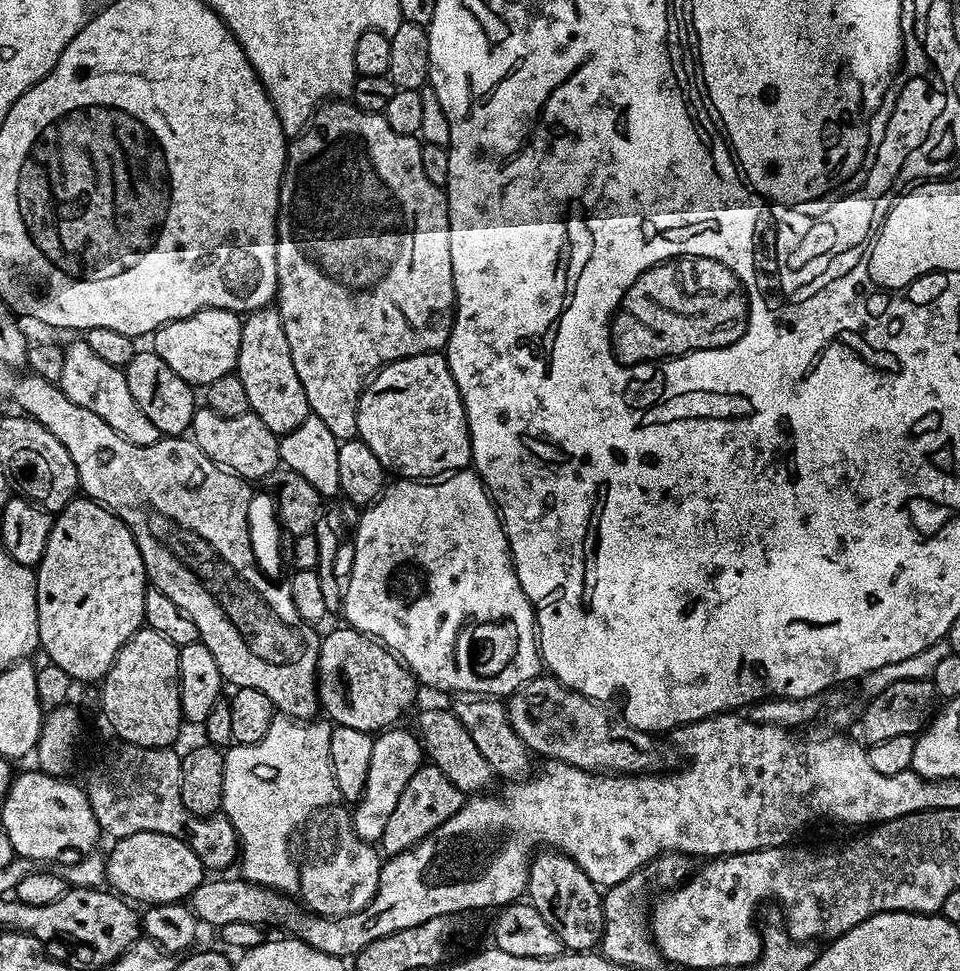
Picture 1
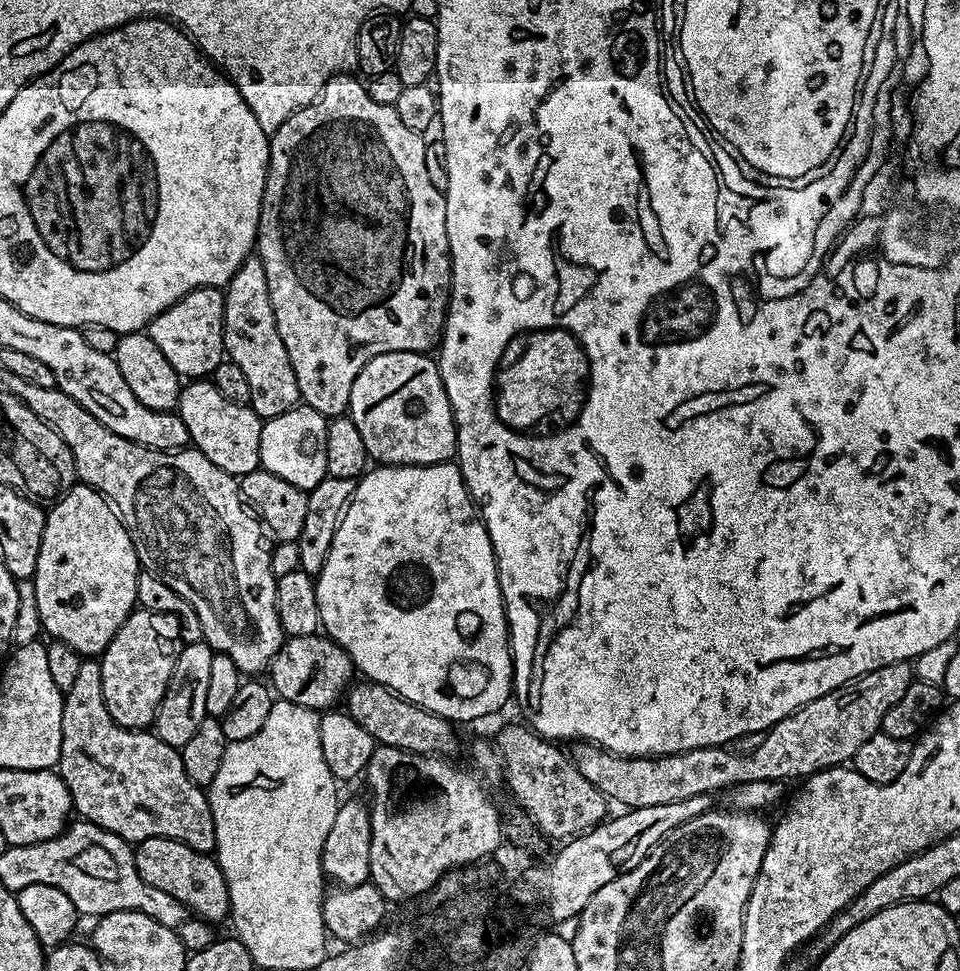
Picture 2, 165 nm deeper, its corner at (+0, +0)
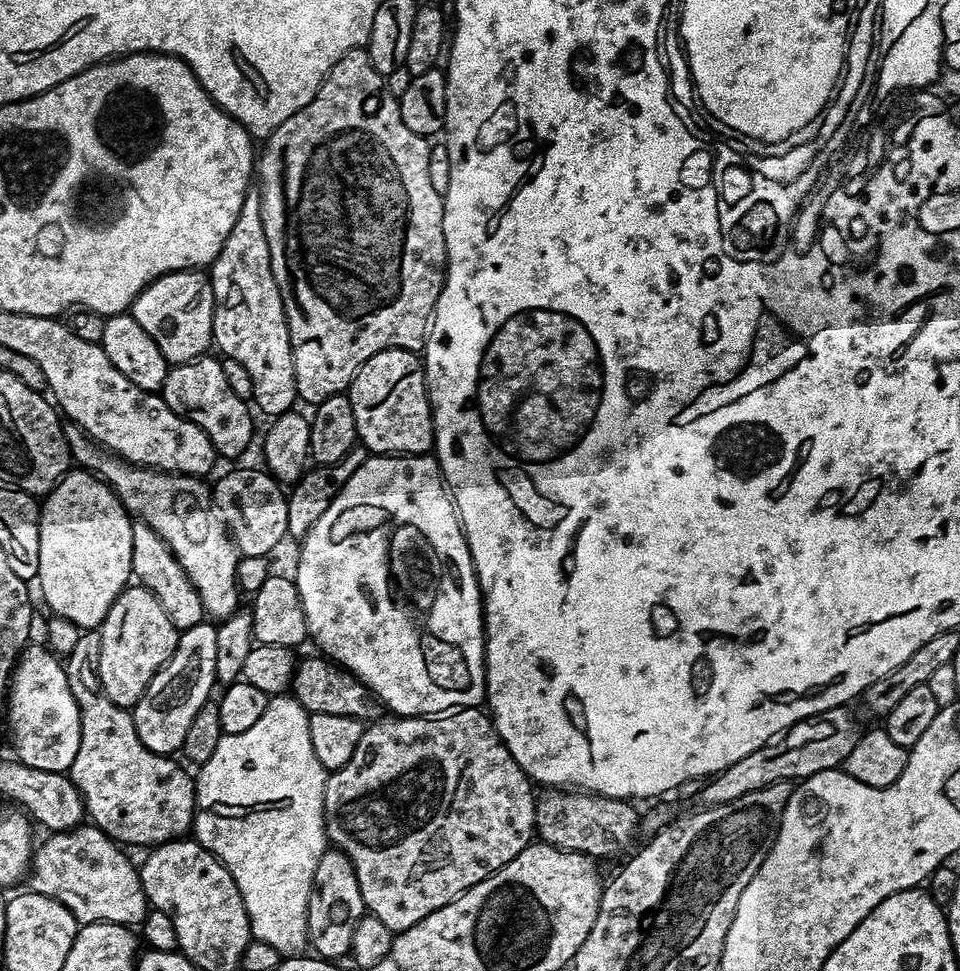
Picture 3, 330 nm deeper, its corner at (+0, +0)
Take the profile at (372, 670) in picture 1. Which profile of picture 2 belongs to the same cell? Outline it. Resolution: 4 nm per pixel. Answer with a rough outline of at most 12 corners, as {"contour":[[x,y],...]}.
{"contour":[[327,635],[285,639],[270,662],[279,699],[328,710],[353,683]]}

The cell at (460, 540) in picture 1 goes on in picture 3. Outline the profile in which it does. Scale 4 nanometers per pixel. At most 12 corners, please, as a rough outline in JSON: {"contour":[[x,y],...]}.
{"contour":[[372,454],[299,541],[311,643],[389,713],[486,700],[435,455]]}

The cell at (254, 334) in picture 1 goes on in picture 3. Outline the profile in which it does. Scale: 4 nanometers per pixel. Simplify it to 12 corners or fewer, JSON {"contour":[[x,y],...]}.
{"contour":[[249,191],[210,265],[212,339],[268,418],[293,411],[290,330]]}

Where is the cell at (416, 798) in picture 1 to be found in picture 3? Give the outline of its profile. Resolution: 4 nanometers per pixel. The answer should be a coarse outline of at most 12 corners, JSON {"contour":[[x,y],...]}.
{"contour":[[479,707],[369,723],[324,783],[362,902],[410,930],[533,843]]}

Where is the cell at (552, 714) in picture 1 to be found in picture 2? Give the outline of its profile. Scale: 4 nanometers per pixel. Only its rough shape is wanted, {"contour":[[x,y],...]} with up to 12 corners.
{"contour":[[899,660],[760,737],[758,750],[619,756],[571,745],[625,809],[750,782],[803,781],[853,759],[914,682]]}

